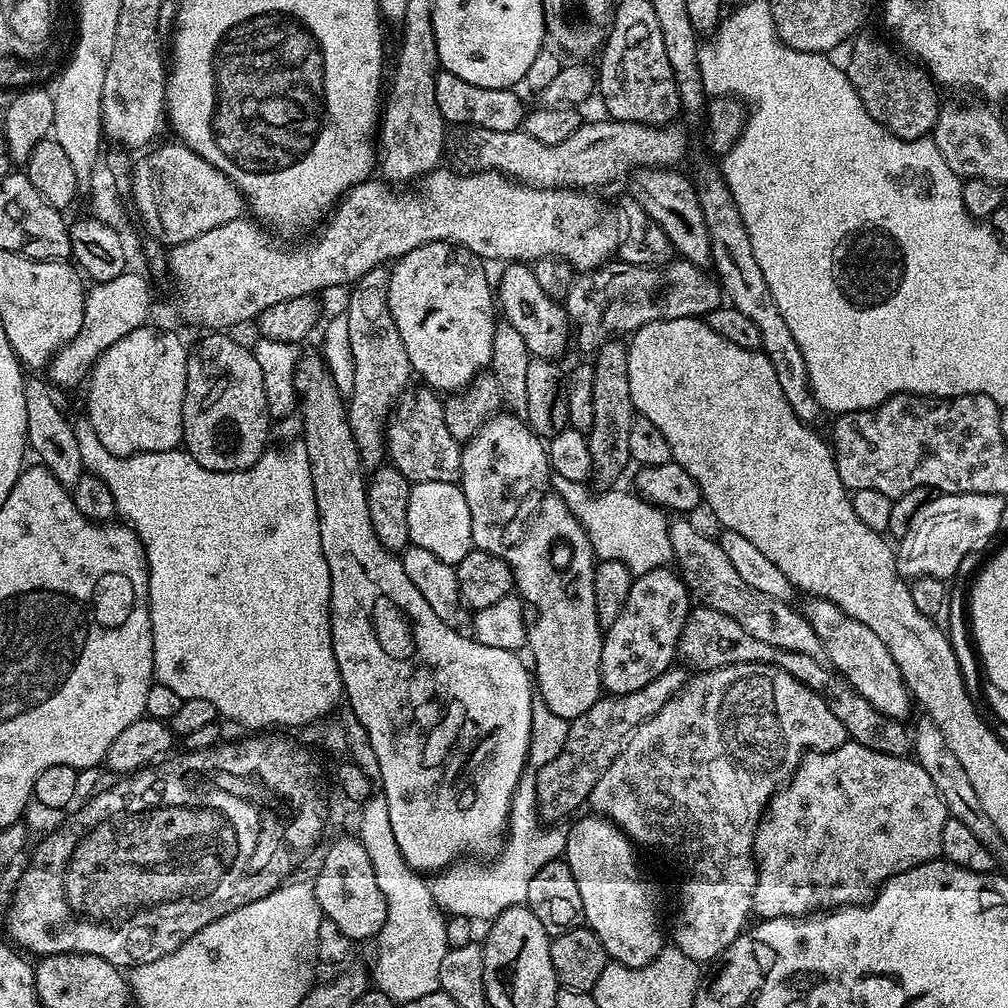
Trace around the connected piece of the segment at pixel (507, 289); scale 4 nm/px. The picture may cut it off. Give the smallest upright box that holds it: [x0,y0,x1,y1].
[498,262,570,361]

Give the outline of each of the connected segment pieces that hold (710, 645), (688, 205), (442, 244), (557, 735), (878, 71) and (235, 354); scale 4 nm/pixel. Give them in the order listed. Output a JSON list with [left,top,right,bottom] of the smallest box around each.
[[678,606,910,756],[631,167,712,265],[388,240,498,394],[462,698,570,922],[846,40,942,140],[183,334,268,472]]

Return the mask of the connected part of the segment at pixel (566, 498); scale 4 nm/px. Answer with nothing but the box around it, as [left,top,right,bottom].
[549,472,672,576]

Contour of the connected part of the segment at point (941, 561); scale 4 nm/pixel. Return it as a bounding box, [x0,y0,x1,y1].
[896,494,1005,581]

